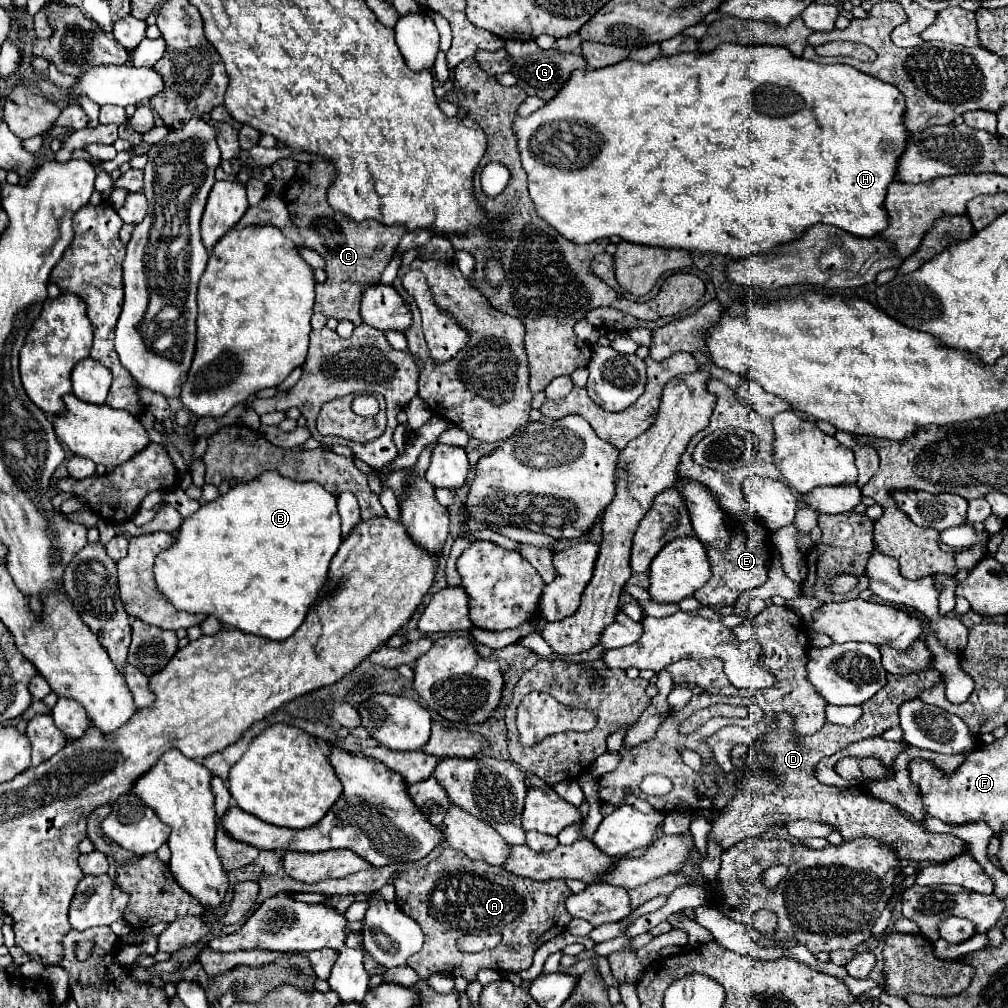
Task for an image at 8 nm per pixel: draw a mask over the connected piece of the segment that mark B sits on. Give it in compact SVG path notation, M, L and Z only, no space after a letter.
M267 471L251 483L231 487L227 495L201 505L197 513L187 517L177 531L175 545L155 559L153 573L159 591L177 609L213 615L243 633L283 641L299 629L321 593L329 591L327 571L339 545L341 521L335 497L319 483L297 483Z

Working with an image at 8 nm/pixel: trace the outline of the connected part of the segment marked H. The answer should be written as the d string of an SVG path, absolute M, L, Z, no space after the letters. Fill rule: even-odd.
M733 43L717 45L711 53L681 53L675 57L659 57L647 65L625 59L613 67L575 71L565 87L545 107L521 119L515 117L513 129L519 139L521 163L527 171L527 185L537 213L551 223L565 239L573 243L591 243L603 237L621 237L623 241L729 255L735 259L749 255L763 255L773 247L799 239L809 227L817 223L839 227L855 237L877 237L887 227L885 195L887 187L897 177L897 159L907 147L909 131L903 125L905 97L897 87L881 83L849 65L819 65L815 61L793 57L785 47L759 45L743 47Z

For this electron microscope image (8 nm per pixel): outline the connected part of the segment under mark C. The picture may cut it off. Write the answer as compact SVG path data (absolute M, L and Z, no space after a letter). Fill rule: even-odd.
M313 159L309 163L301 163L295 177L291 179L291 183L287 185L285 193L283 193L283 201L287 203L287 209L291 213L291 221L299 227L299 233L301 237L305 239L305 245L309 249L315 249L319 255L325 257L327 265L325 265L325 271L329 275L327 283L325 285L317 285L315 287L315 311L319 313L325 313L327 317L337 317L337 319L349 319L353 321L353 325L361 325L363 319L361 319L361 313L359 313L359 307L361 307L361 293L367 285L373 285L379 281L383 269L387 267L389 259L393 257L393 251L397 251L397 243L401 241L401 235L405 235L405 227L401 225L381 225L373 219L369 221L353 221L349 217L345 217L343 213L339 211L333 211L327 203L327 191L329 191L329 185L333 181L333 175L337 175L333 171L333 165L331 163L325 163L323 159Z

